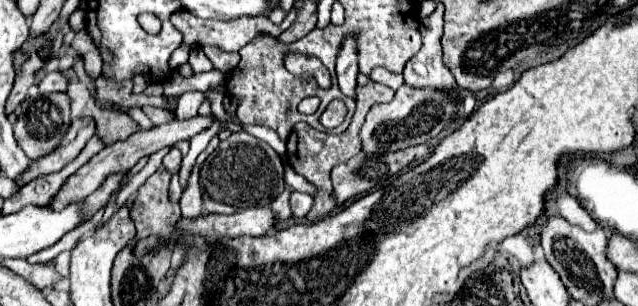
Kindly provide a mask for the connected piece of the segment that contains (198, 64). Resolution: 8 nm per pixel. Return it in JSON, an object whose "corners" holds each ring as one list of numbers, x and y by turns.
{"corners":[[193,48,189,52,189,66,193,68,193,72,207,72,213,68,213,64,209,62,209,58,201,48]]}

